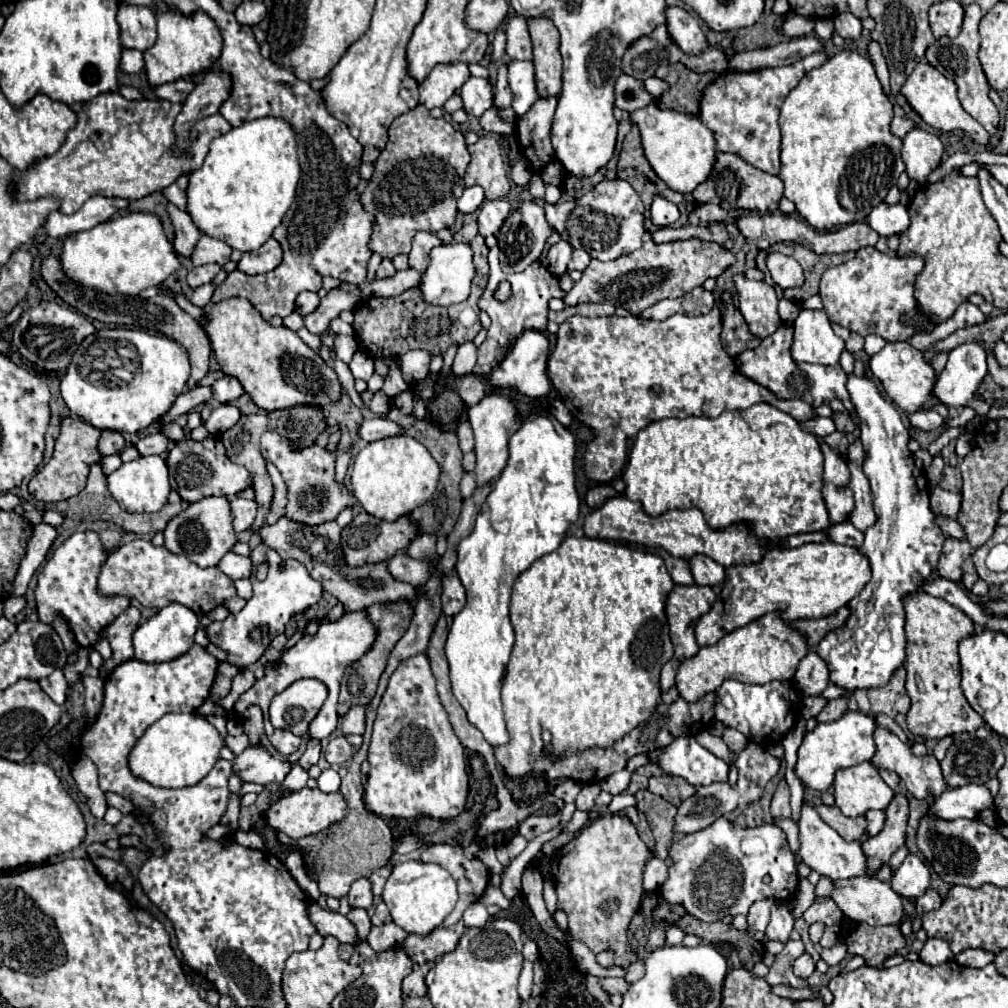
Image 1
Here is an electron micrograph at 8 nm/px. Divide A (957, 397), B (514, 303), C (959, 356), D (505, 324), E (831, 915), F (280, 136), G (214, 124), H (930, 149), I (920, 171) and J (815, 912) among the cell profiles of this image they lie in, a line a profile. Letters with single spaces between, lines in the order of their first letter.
A C
B D
E J
F
G
H I

